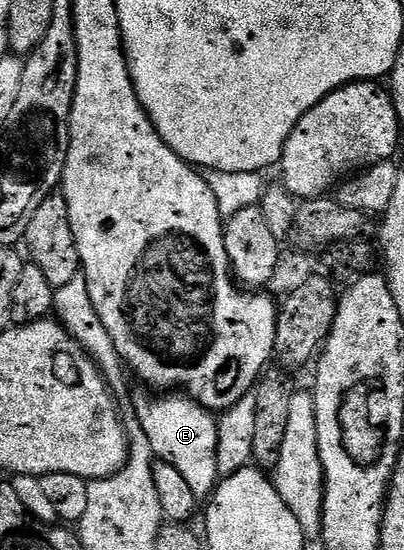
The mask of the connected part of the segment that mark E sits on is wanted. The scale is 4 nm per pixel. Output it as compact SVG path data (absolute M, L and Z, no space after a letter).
M166 392L161 396L150 394L135 396L132 414L138 419L144 436L148 436L148 444L152 444L155 459L177 468L199 500L209 499L220 481L216 464L218 418L185 393Z

